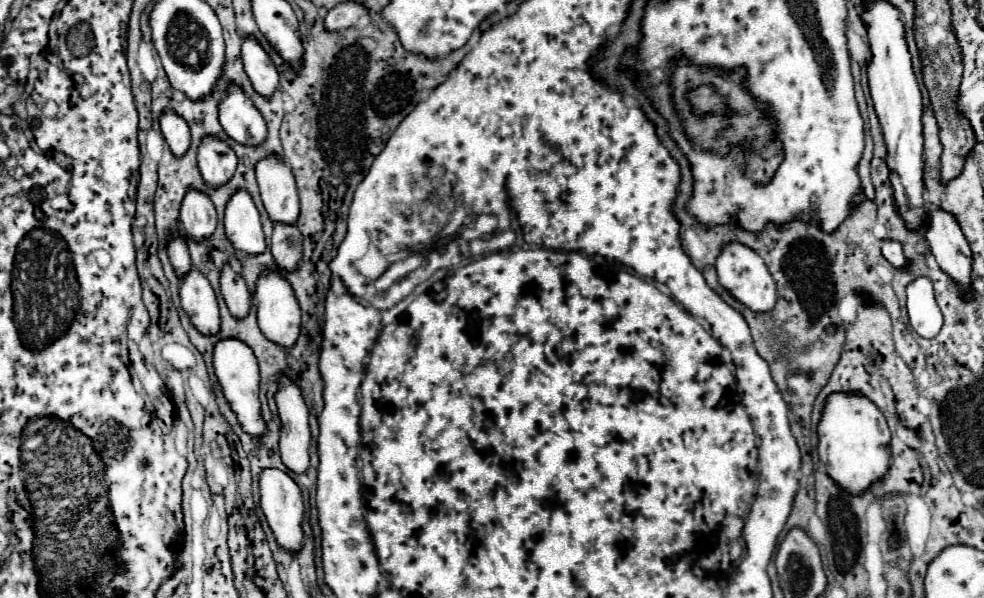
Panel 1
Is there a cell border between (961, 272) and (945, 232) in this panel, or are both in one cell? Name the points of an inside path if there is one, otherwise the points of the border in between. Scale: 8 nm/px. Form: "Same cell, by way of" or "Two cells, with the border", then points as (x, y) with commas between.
Same cell, by way of (958, 274)

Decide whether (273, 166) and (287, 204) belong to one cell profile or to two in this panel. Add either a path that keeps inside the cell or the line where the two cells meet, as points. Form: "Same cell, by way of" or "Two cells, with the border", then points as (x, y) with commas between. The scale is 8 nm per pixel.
Same cell, by way of (293, 199)

